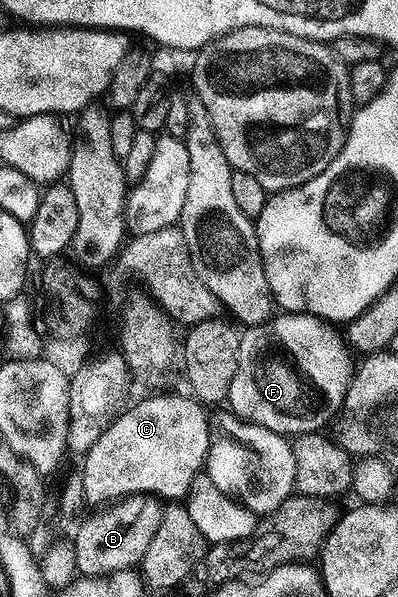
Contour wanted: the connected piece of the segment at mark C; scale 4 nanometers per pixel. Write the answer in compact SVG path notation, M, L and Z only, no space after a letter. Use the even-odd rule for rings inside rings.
M186 396L136 400L82 455L81 476L88 506L103 507L139 494L168 497L171 503L186 498L195 478L204 472L213 436L213 425L207 422L208 410L194 396Z

